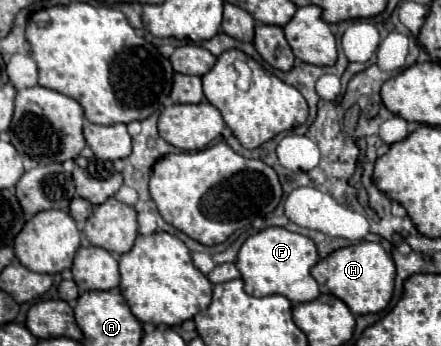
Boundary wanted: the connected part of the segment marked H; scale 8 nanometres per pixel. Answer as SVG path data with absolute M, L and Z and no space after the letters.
M360 242L356 246L340 248L324 260L320 260L312 268L312 276L330 294L336 294L336 298L340 298L354 314L370 314L382 312L388 306L394 292L396 266L380 244Z

